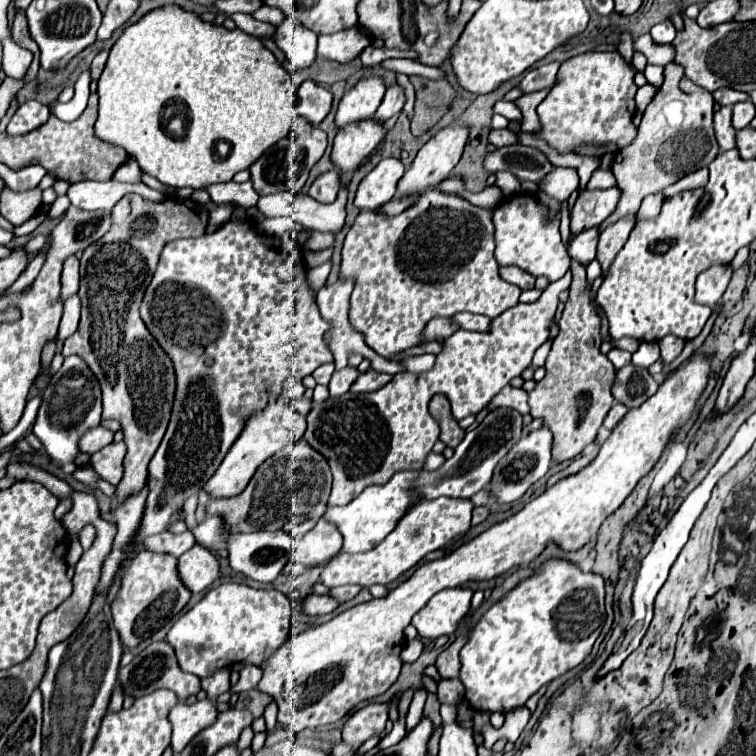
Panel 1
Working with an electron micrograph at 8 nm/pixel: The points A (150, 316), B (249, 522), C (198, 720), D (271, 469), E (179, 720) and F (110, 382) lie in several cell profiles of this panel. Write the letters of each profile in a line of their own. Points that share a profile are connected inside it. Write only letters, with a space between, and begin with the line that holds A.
A
B D
C E
F

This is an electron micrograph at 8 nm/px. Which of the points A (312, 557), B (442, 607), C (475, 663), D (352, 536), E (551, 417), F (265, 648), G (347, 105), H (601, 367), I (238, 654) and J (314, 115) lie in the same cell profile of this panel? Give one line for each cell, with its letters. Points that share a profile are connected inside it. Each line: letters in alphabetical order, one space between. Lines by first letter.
A
B
C
D
E H
F I
G
J

